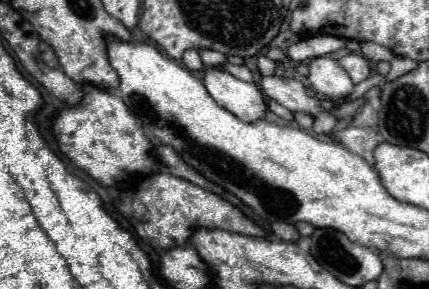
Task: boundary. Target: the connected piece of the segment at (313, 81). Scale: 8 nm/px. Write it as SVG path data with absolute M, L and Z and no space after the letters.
M328 55L316 57L308 63L308 83L314 91L326 95L328 99L344 97L354 87L348 73L338 65L336 59Z

